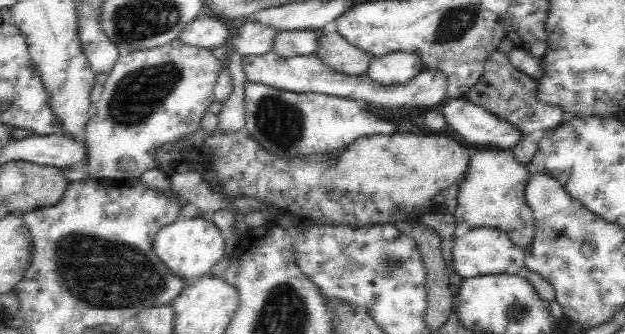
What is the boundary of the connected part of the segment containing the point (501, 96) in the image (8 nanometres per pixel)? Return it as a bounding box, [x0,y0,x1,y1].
[465,51,564,136]

